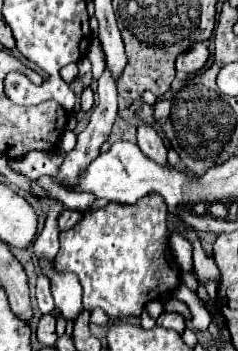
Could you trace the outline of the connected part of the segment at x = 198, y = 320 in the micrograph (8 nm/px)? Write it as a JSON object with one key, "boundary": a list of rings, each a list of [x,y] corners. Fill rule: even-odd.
{"boundary":[[[182,284],[182,286],[174,292],[174,296],[176,296],[178,300],[182,300],[182,302],[188,304],[188,308],[190,308],[190,312],[192,312],[192,328],[194,328],[194,330],[208,330],[212,318],[210,318],[210,314],[206,312],[206,308],[202,306],[200,298],[196,296],[196,292],[188,290],[188,288]]]}

